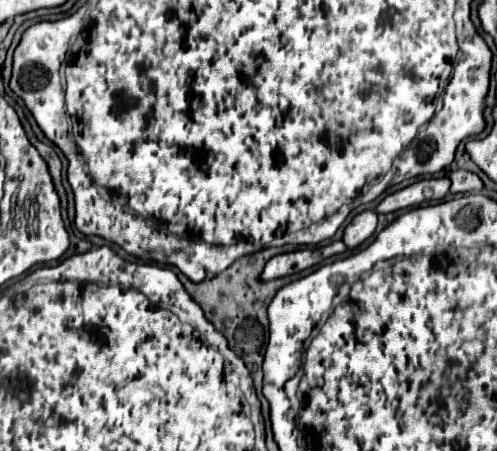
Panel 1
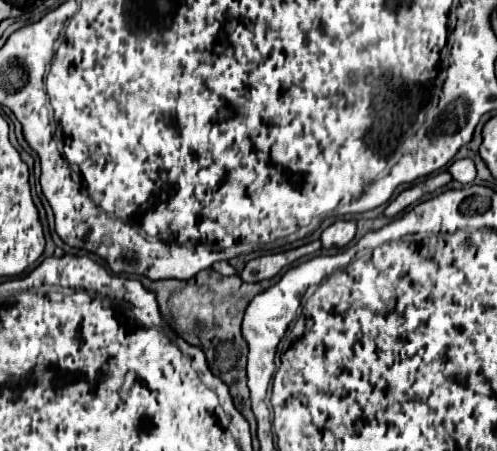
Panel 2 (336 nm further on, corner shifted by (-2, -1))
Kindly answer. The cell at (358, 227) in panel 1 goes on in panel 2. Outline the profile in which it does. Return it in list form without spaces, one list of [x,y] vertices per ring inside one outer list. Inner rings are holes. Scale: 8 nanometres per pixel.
[[[337,220],[321,234],[321,246],[323,248],[345,248],[353,236],[355,236],[355,222],[351,220]]]

